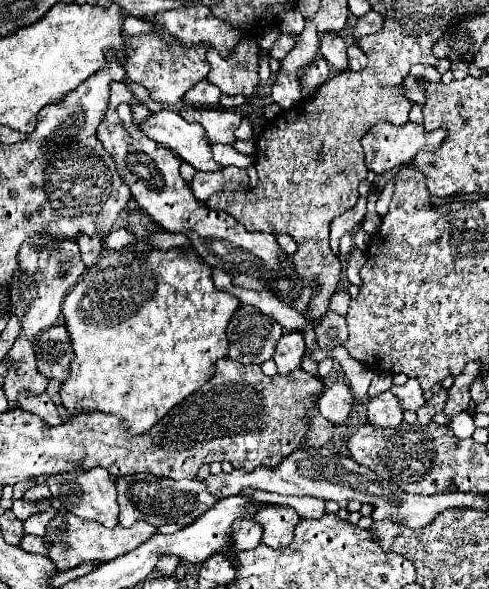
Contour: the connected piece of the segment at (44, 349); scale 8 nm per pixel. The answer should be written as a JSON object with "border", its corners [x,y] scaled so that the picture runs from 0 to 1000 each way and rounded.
{"border":[[[112,552],[88,562],[72,579],[72,606],[76,626],[96,643],[133,647],[141,640],[141,616],[149,613],[137,559],[129,552]]]}

